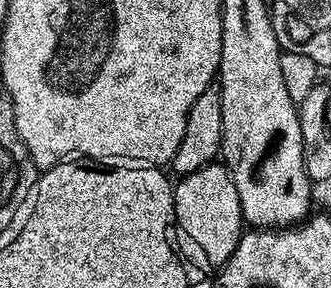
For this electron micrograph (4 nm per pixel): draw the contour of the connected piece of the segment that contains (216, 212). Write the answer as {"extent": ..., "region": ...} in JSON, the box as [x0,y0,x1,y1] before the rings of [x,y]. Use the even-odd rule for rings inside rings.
{"extent":[174,163,244,266],"region":[[[225,163],[205,164],[200,170],[189,172],[174,184],[174,218],[181,235],[199,248],[197,251],[204,260],[206,255],[207,265],[221,266],[228,262],[242,237],[244,221],[240,210],[240,194],[236,194],[234,179],[230,177]]]}

